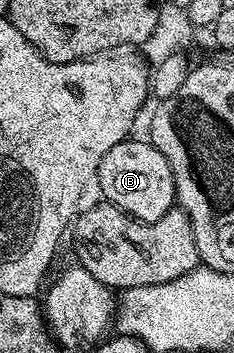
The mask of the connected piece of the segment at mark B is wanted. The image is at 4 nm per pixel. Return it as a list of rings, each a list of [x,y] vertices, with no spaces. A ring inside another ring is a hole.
[[[130,137],[123,140],[119,145],[115,145],[115,149],[110,149],[103,157],[103,161],[97,170],[96,186],[101,186],[101,191],[106,200],[115,204],[119,209],[123,209],[127,214],[139,219],[143,223],[154,223],[159,221],[159,217],[163,217],[163,213],[167,213],[175,206],[177,194],[175,193],[175,177],[171,173],[171,165],[167,165],[167,157],[163,157],[163,153],[159,153],[159,149],[155,149],[153,144],[148,141],[140,143],[136,137]]]

